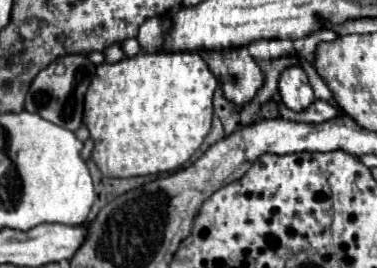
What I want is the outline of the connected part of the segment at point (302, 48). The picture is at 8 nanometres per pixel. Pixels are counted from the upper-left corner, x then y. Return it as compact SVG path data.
M323 29L323 31L317 31L317 33L305 37L305 39L293 41L293 45L295 45L295 51L301 57L305 57L309 63L313 63L315 61L315 49L317 49L317 45L323 43L323 41L335 41L335 39L337 39L337 33L335 31Z

